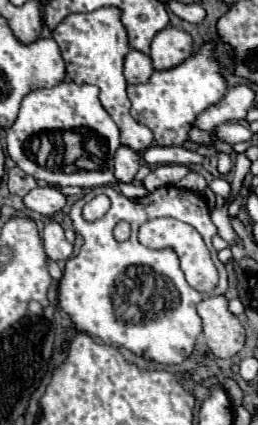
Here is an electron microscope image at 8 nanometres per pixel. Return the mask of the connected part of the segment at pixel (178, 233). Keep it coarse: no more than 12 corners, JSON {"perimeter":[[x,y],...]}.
{"perimeter":[[177,219],[141,225],[149,249],[179,253],[197,291],[213,291],[217,269],[201,235]]}

